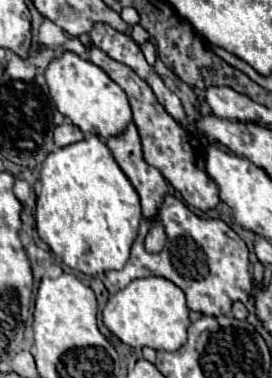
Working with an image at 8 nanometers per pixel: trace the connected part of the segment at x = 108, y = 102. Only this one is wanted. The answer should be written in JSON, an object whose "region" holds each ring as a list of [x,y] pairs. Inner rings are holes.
{"region":[[[65,51],[63,57],[53,59],[45,71],[45,79],[55,101],[57,111],[69,117],[83,133],[93,133],[101,139],[117,137],[131,125],[131,105],[125,91],[97,65],[79,59],[75,53]]]}

